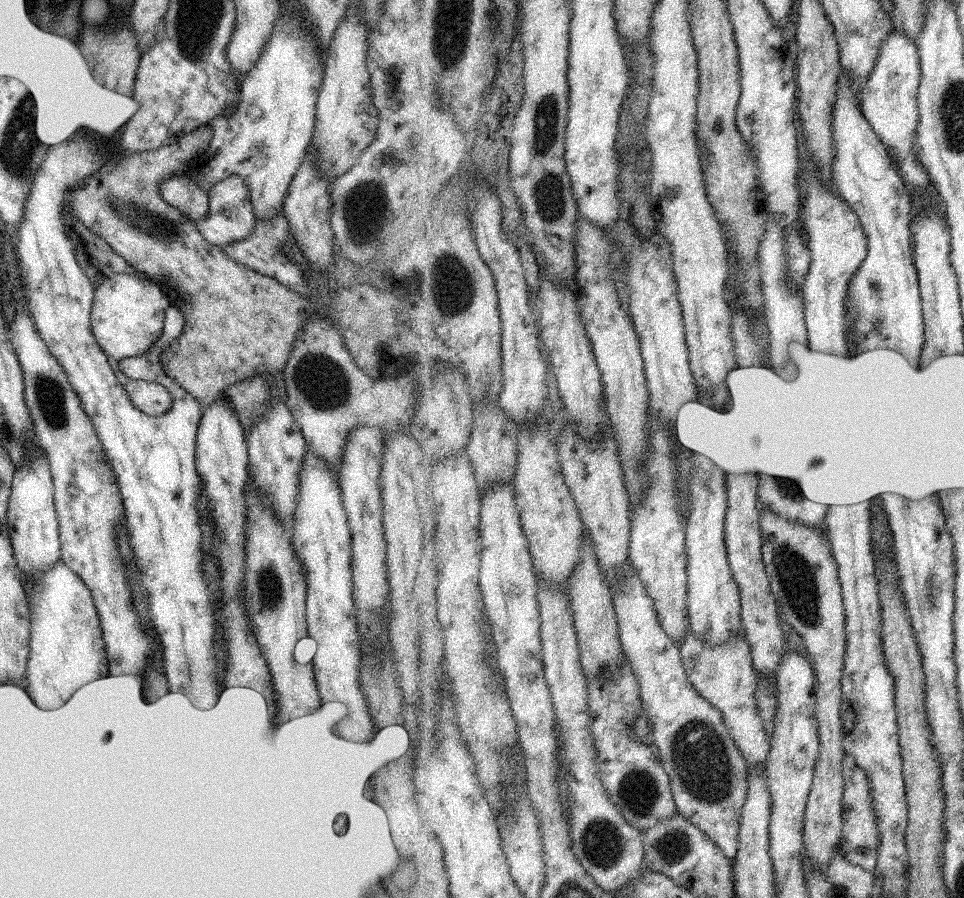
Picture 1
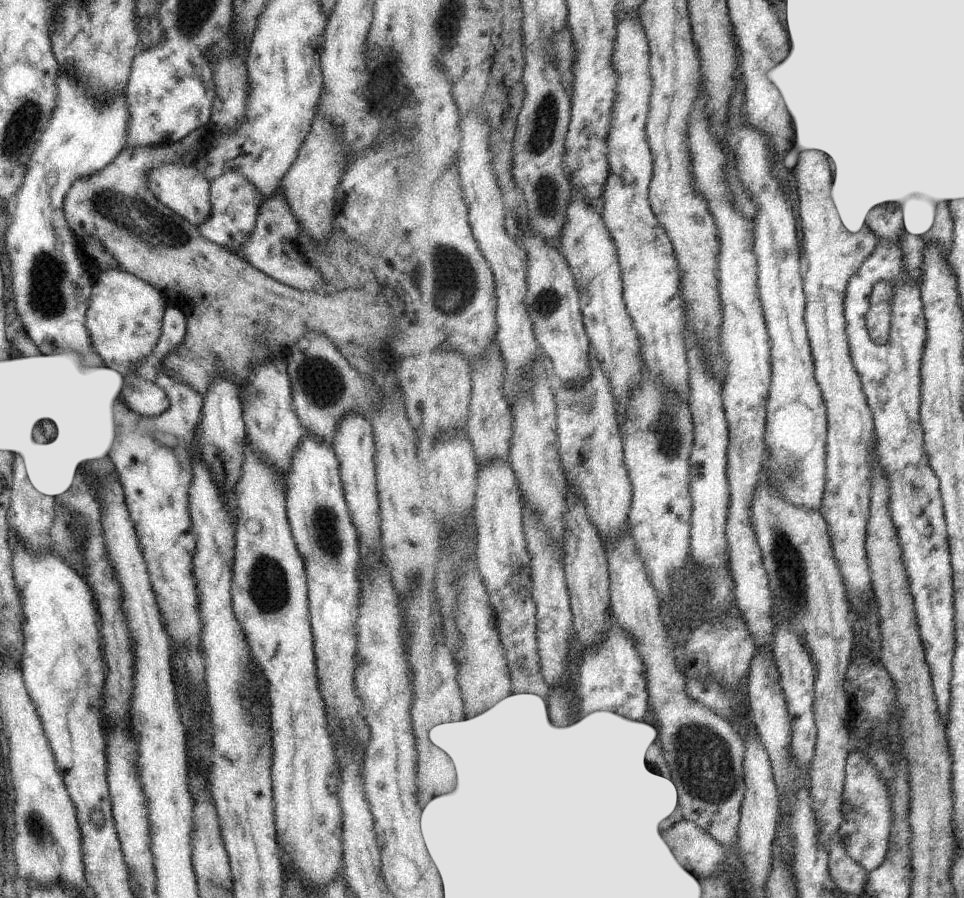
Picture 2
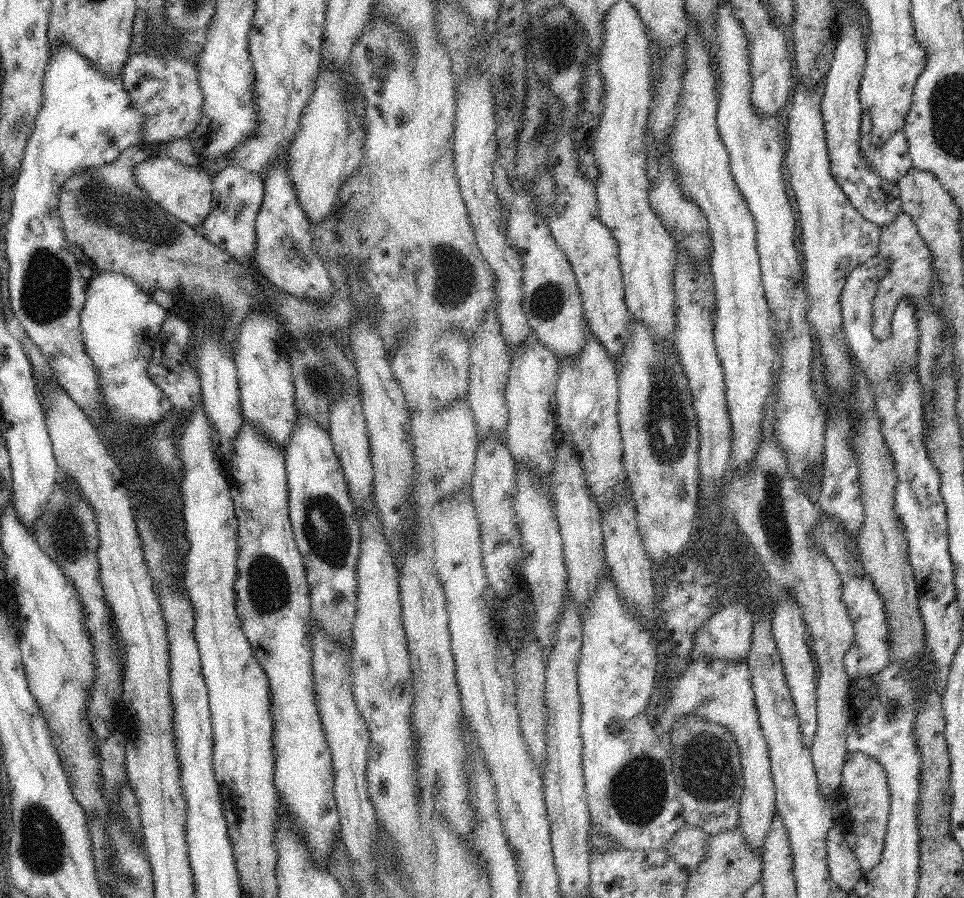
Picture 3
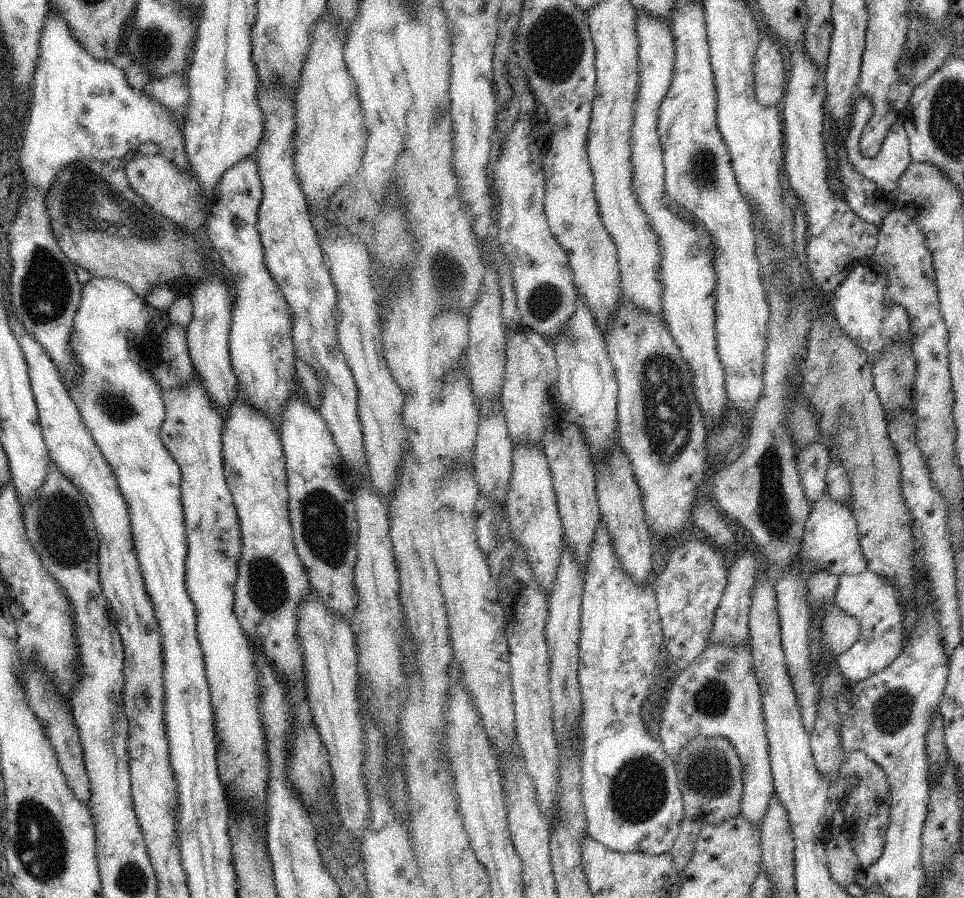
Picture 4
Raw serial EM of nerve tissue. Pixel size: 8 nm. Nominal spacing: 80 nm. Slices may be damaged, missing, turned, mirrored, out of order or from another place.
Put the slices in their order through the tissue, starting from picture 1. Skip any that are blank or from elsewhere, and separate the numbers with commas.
1, 2, 3, 4

